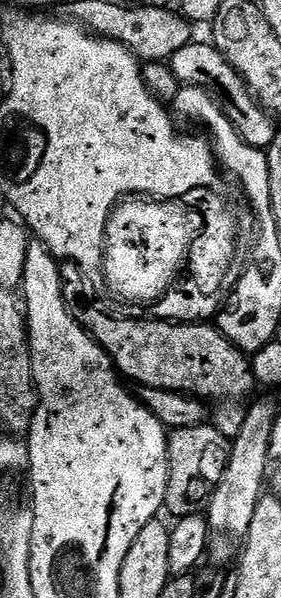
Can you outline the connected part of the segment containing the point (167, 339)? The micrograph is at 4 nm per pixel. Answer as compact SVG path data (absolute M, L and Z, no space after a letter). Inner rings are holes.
M61 264L62 297L68 313L106 350L115 368L134 385L181 391L199 400L242 399L256 387L250 360L221 330L206 327L205 322L180 323L147 317L123 319L105 311L97 303L95 292L76 264Z

